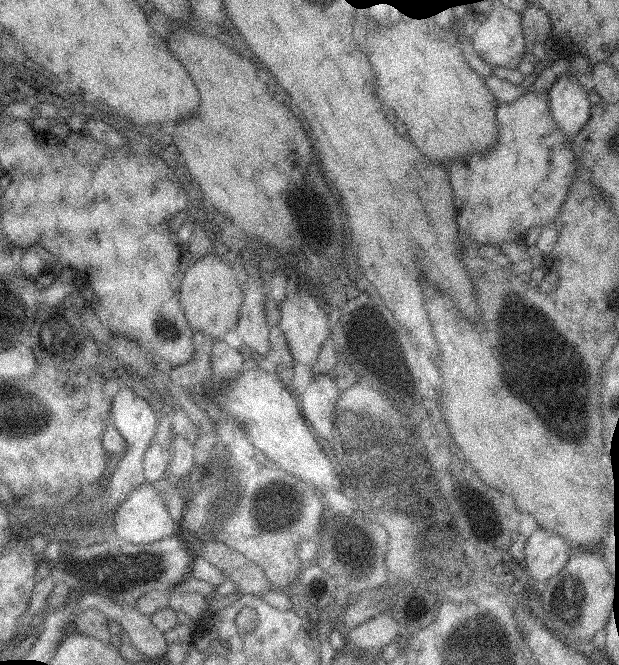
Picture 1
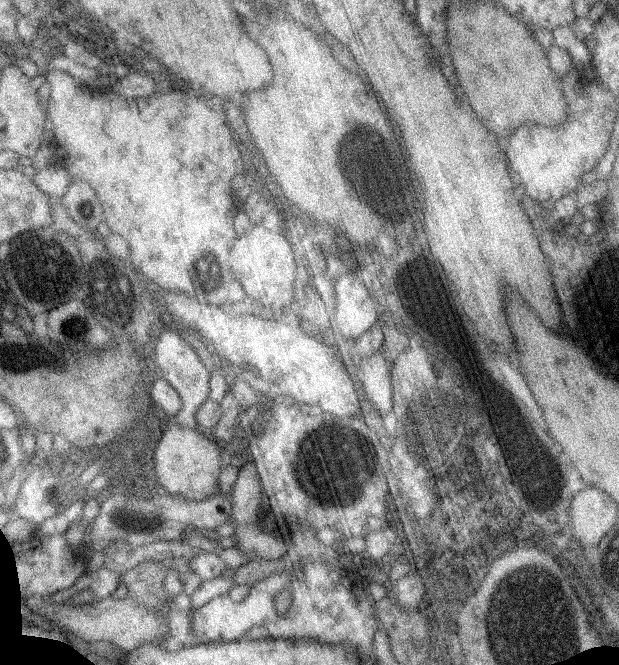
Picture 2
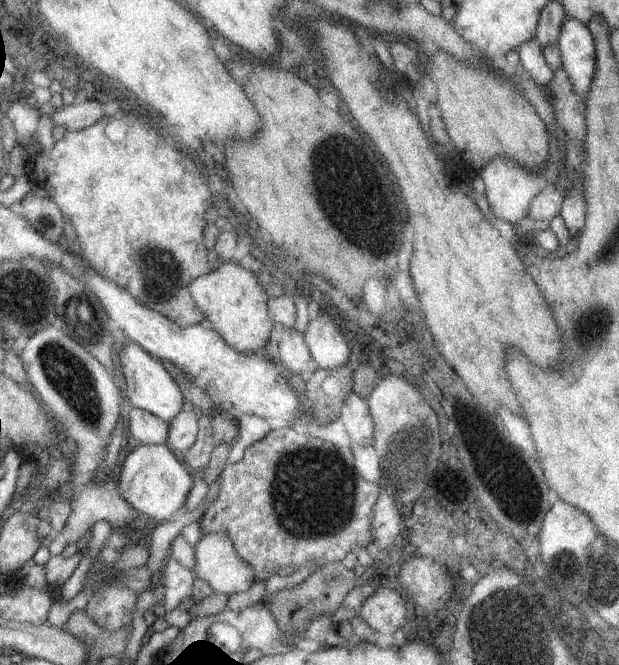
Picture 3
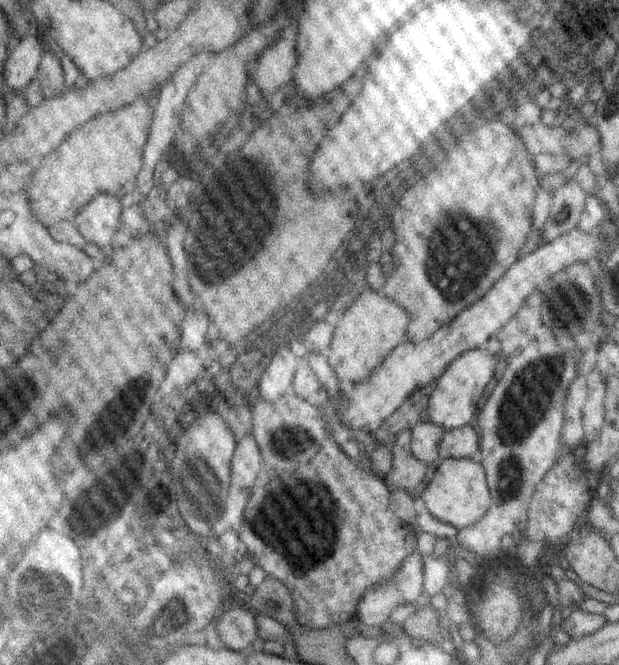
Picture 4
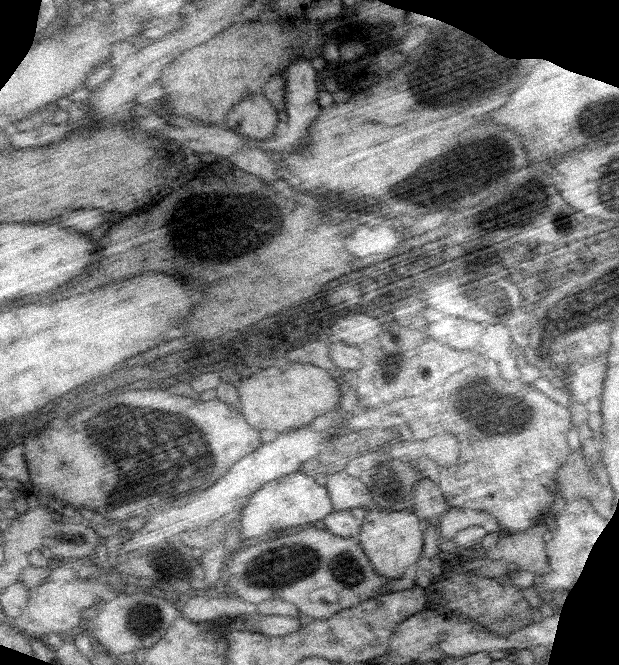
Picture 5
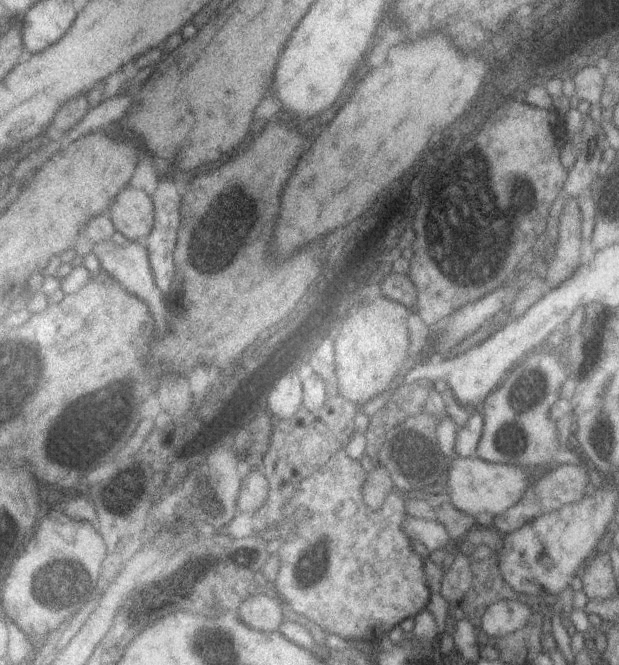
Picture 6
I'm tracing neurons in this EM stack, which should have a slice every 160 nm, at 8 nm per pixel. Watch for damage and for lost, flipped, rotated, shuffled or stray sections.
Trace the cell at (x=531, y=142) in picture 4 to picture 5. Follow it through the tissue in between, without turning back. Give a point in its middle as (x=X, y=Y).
(x=21, y=537)

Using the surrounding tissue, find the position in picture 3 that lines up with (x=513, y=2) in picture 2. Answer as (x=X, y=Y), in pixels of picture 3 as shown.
(x=476, y=16)

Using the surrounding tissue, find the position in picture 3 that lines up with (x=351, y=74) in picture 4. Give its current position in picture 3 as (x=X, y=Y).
(x=245, y=58)

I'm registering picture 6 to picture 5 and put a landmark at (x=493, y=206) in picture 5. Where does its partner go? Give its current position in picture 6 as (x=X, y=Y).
(x=126, y=460)

